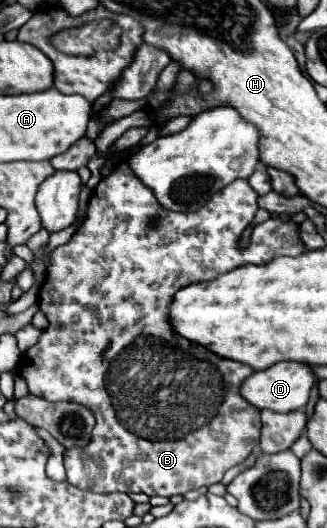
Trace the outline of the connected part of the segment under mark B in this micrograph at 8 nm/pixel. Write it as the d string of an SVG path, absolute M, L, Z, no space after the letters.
M123 158L113 166L111 174L97 184L97 188L95 188L95 192L89 200L89 210L87 210L87 216L85 216L81 228L73 234L73 238L67 244L57 246L49 254L51 260L49 260L49 266L47 266L47 278L41 284L41 290L39 290L39 308L45 312L45 316L49 320L49 328L41 334L39 342L35 346L31 346L21 356L21 372L19 374L25 378L31 394L35 394L39 398L45 398L47 402L75 402L75 404L81 404L87 410L91 410L95 420L97 420L97 424L93 428L93 442L89 446L65 450L65 470L67 470L67 482L69 484L73 484L81 490L91 490L91 492L127 492L127 494L129 492L143 492L147 496L185 494L187 490L195 490L195 488L201 488L201 486L211 486L211 484L221 482L223 474L229 468L241 464L255 450L255 446L259 442L259 430L261 430L259 410L239 394L241 392L239 388L241 388L243 380L247 380L253 374L253 368L243 364L243 362L237 362L237 360L221 358L215 352L211 352L209 348L205 348L201 344L195 344L187 338L181 338L171 328L169 308L171 308L173 296L181 288L181 284L187 286L187 284L193 284L193 282L207 282L215 274L223 274L227 270L235 270L235 268L245 266L245 264L267 264L267 262L271 262L273 258L279 258L279 256L299 256L299 254L307 252L307 246L301 240L299 224L295 224L291 220L281 220L281 218L267 220L263 224L255 224L249 250L239 252L239 236L247 226L251 226L251 222L255 218L255 212L259 208L257 198L259 198L259 194L249 186L249 182L243 180L243 178L237 178L231 184L227 184L223 190L213 194L203 208L193 210L193 212L173 212L173 210L163 208L157 202L153 190L149 190L143 182L139 182L135 172L131 170L127 160Z

